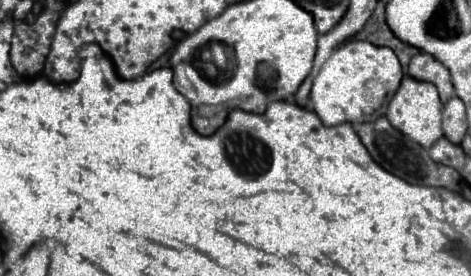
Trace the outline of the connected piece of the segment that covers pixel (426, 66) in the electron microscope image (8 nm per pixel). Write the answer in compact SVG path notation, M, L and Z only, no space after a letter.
M418 54L412 58L412 62L408 66L408 76L418 82L434 84L438 88L442 104L446 104L446 100L450 100L454 96L454 88L452 88L448 70L428 54Z

